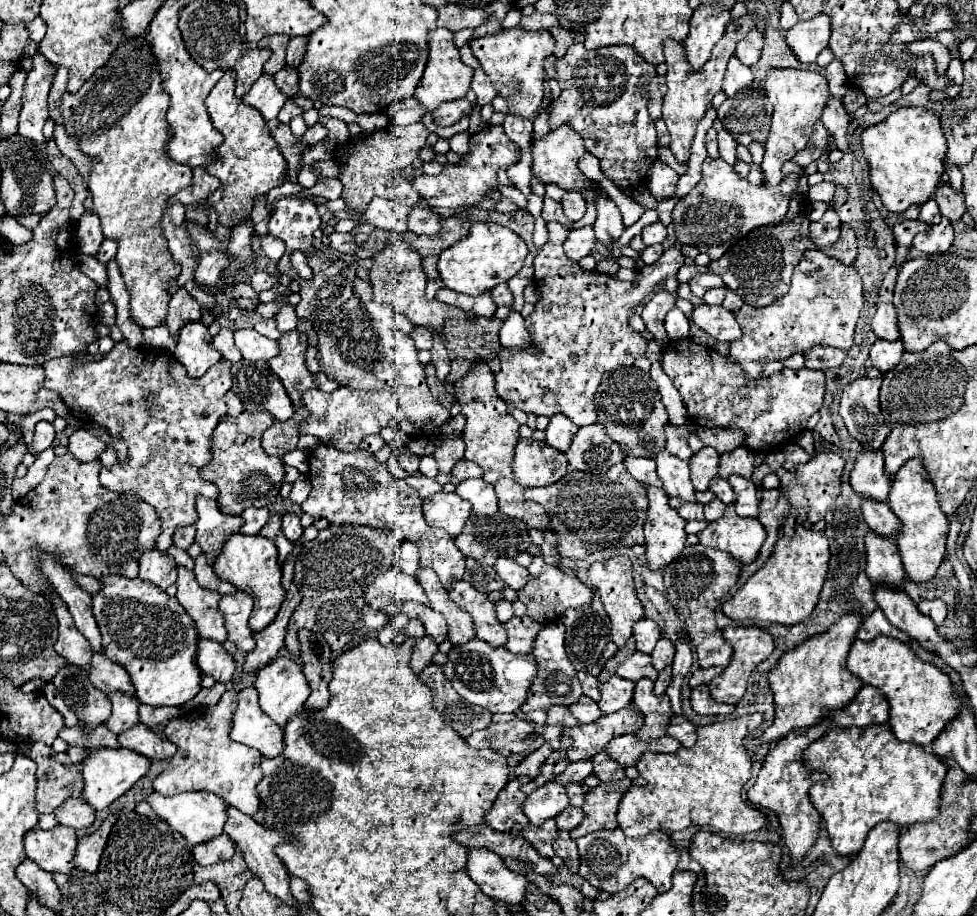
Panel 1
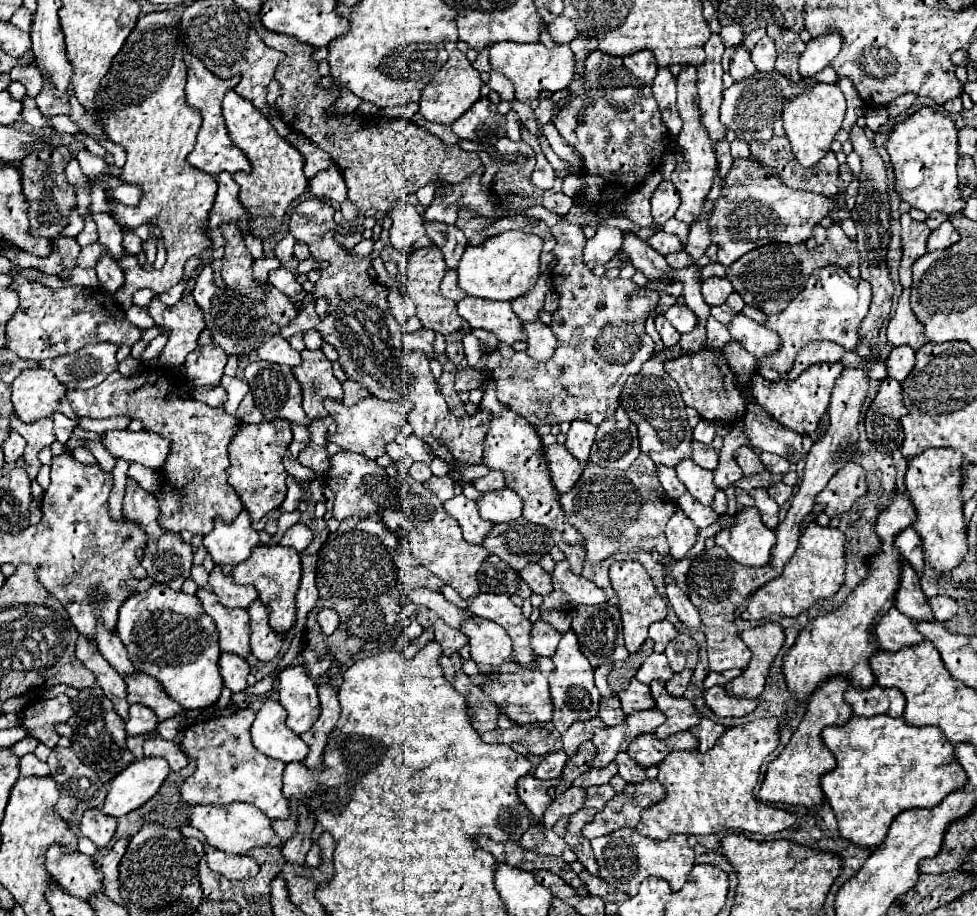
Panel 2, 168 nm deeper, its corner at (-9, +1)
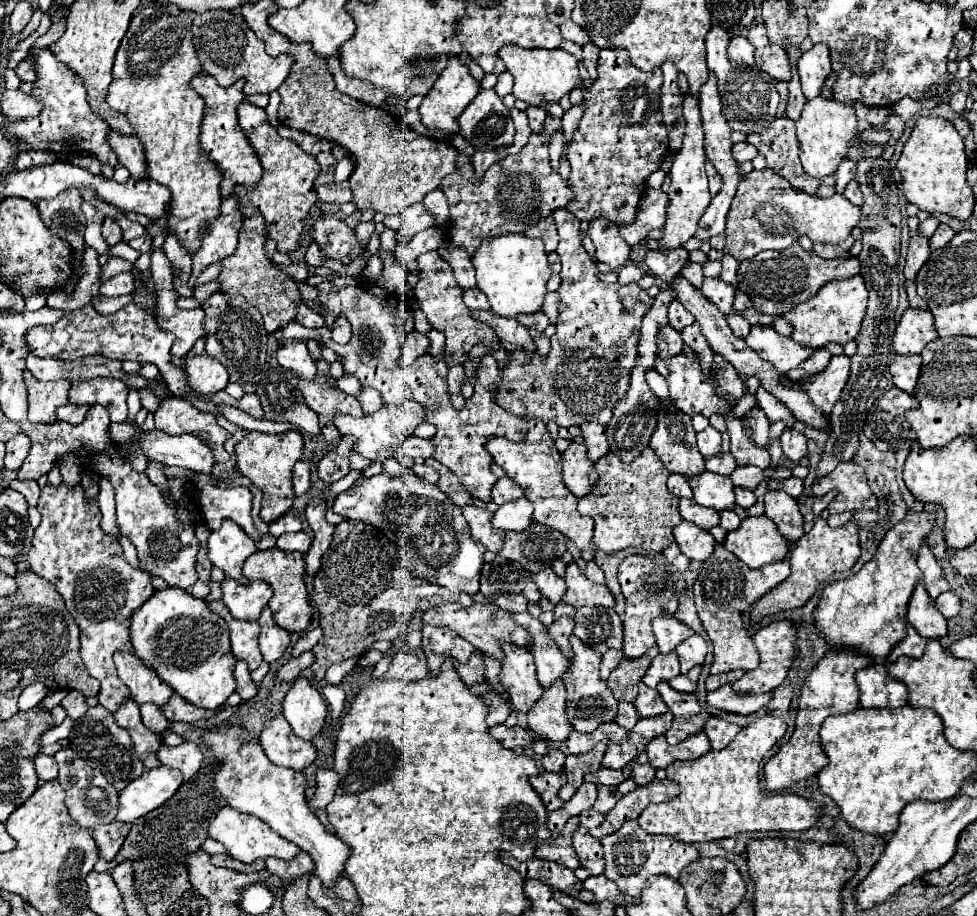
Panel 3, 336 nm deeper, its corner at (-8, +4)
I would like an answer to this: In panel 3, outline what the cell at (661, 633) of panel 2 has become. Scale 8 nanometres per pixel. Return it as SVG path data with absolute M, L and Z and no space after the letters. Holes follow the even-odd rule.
M655 618L653 620L653 634L655 634L655 642L661 650L661 654L669 654L681 640L685 640L687 636L693 634L693 630L685 624L681 624L679 620L671 618Z

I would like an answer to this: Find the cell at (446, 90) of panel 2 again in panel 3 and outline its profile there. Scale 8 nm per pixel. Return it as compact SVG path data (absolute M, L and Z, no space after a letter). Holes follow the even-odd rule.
M451 54L449 60L447 60L447 68L439 74L433 88L427 92L427 96L423 98L423 102L419 106L421 122L429 128L441 128L441 130L447 130L451 134L457 134L459 132L457 118L473 102L473 98L479 94L479 90L481 90L479 82L471 76L469 68L457 56Z

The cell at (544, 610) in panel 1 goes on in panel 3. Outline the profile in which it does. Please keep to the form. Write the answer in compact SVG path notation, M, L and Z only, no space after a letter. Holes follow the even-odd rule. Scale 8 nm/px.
M575 562L567 564L563 578L567 582L567 592L563 596L565 604L571 604L573 608L581 608L581 606L613 608L615 606L615 598L609 592L609 588L603 584L595 584L591 580L587 580Z

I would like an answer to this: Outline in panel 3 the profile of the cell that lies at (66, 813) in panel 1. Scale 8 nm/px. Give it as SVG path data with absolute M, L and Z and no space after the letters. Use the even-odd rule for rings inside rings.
M111 822L111 824L97 824L97 826L93 826L91 836L97 842L99 854L105 860L113 860L113 856L121 848L121 844L123 844L129 828L131 826L125 824L125 822Z

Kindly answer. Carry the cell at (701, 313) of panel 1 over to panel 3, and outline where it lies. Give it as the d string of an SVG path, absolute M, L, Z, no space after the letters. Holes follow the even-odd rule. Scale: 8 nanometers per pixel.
M753 326L745 342L779 374L797 368L811 354L807 346L801 346L799 342L793 342L793 338L777 334L771 326Z

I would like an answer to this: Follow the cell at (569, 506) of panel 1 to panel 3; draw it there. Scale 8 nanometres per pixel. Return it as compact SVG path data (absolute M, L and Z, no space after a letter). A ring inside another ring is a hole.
M645 448L641 452L641 456L637 456L633 462L621 462L615 454L605 454L603 458L599 458L595 464L597 470L597 484L593 486L593 490L585 496L579 498L577 502L577 510L581 514L587 514L593 518L595 522L595 536L593 536L593 544L603 550L603 552L617 552L623 548L641 548L645 552L663 552L665 548L669 548L675 540L673 540L673 526L677 522L681 522L679 516L679 498L675 494L669 494L667 490L667 468L661 466L661 462L657 460L657 456L653 454L651 448Z

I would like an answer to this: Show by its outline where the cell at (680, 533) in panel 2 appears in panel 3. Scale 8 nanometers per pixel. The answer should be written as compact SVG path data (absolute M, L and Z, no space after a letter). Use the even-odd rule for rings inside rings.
M683 520L681 524L673 528L673 536L679 550L691 560L709 558L715 546L715 538L707 530L701 530L693 522L687 522L687 520Z

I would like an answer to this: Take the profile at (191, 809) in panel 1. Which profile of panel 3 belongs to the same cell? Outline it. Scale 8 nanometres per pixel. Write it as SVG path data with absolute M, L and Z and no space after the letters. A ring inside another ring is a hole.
M227 806L223 810L219 810L217 816L213 818L213 822L209 824L209 838L215 838L221 844L225 844L227 852L233 858L241 860L241 862L253 862L257 858L269 858L269 856L291 860L293 856L299 854L299 846L295 846L293 842L287 842L285 838L281 838L265 822L261 822L261 818L237 812L237 810L227 808Z

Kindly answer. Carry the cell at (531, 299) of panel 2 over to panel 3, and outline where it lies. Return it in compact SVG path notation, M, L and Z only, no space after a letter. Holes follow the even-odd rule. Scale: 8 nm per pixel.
M539 310L539 312L533 312L533 314L519 314L517 320L519 320L523 326L535 328L535 330L539 330L539 332L543 332L543 330L551 324L549 318L547 318L541 310Z

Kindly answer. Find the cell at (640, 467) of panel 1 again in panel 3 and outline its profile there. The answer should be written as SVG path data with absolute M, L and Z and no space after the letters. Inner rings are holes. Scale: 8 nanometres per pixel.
M671 472L671 474L669 474L667 488L669 488L675 496L679 496L679 498L685 498L685 496L687 496L687 498L693 498L693 492L691 492L691 488L689 488L687 478L681 476L681 474L677 474L677 472Z

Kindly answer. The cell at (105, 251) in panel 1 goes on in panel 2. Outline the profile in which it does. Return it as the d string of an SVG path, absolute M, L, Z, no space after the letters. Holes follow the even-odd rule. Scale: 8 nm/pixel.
M124 231L124 243L122 245L130 255L138 255L142 251L142 239L132 231Z

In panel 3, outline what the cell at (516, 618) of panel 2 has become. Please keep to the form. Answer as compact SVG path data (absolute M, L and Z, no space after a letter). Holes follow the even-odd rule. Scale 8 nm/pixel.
M517 612L517 614L513 614L513 620L529 632L531 644L527 650L533 654L539 684L549 686L549 682L553 682L553 678L561 678L565 666L569 664L569 658L565 658L557 650L555 642L551 638L547 638L545 626L537 618L533 618L529 612L521 612L521 614Z

